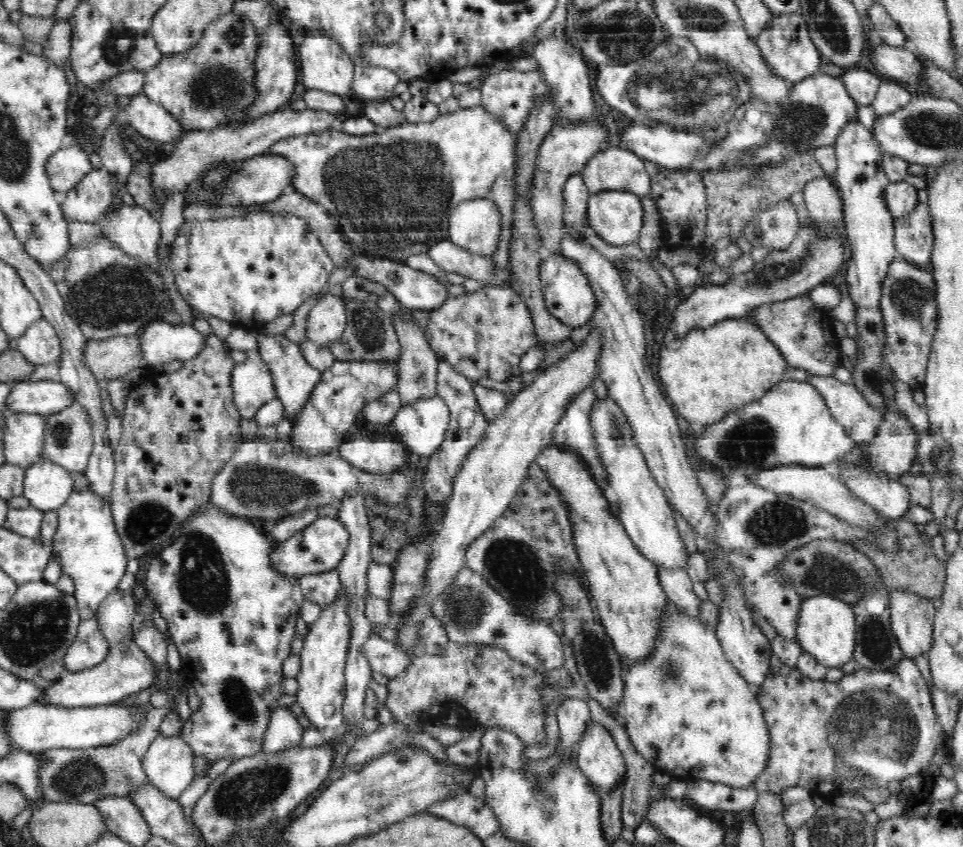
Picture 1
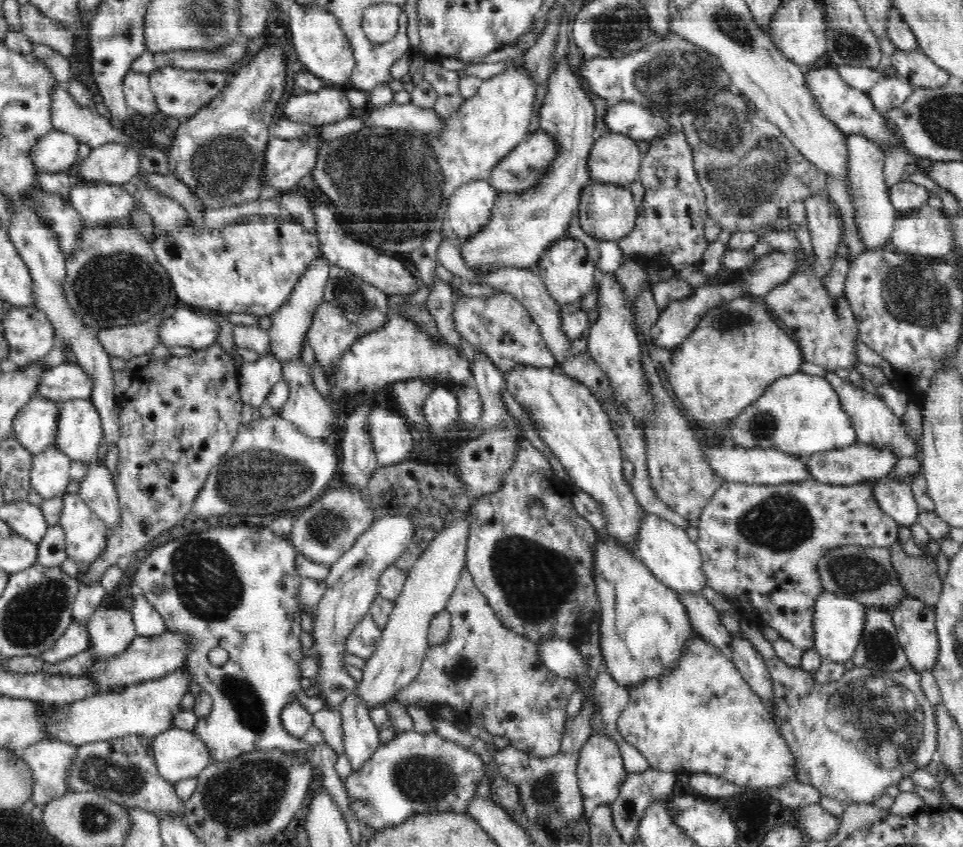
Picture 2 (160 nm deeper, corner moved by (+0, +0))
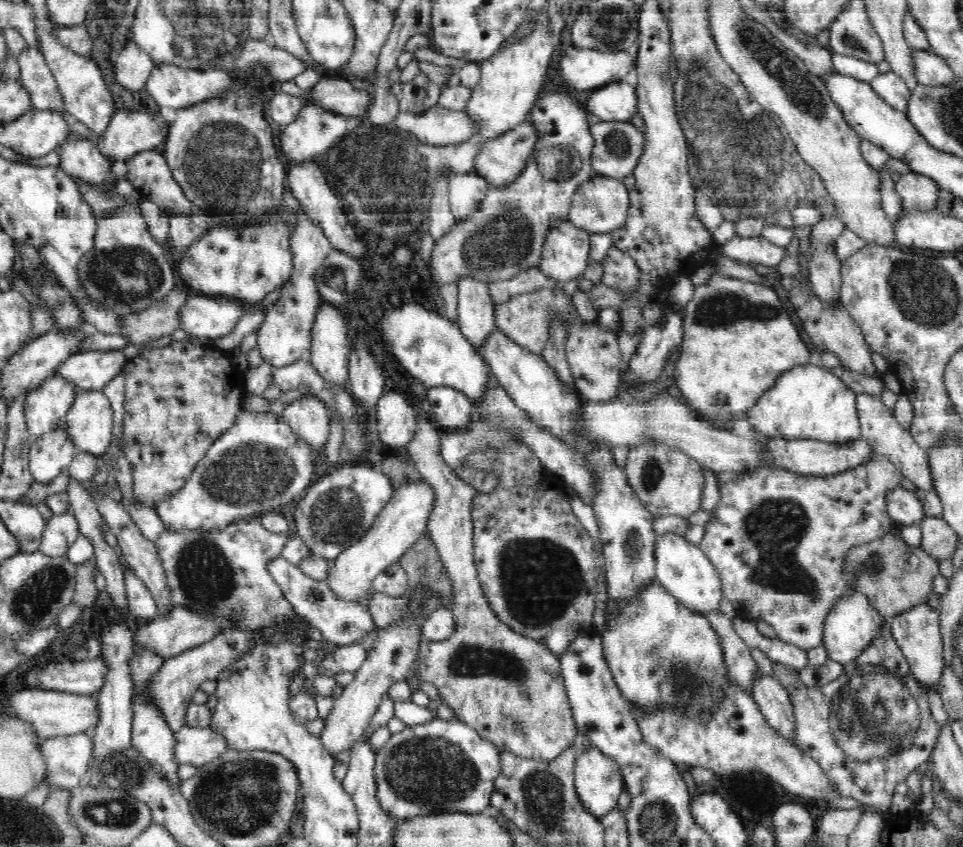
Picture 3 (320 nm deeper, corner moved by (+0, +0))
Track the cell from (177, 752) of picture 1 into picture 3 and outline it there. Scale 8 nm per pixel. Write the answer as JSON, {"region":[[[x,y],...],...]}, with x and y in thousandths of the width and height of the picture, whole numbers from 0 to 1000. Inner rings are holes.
{"region":[[[190,857],[187,862],[181,863],[182,878],[178,883],[182,902],[199,902],[210,906],[238,883],[237,877],[231,871],[231,867],[218,858],[208,860]]]}

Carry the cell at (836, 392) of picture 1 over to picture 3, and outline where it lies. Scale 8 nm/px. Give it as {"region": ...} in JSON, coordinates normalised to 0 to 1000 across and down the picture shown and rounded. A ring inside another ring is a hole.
{"region":[[[889,464],[888,477],[891,483],[894,517],[902,522],[902,525],[907,528],[907,534],[923,541],[924,545],[927,545],[937,556],[938,562],[941,562],[955,579],[970,580],[966,554],[963,553],[963,532],[953,527],[944,506],[940,506],[931,497],[927,485],[924,485],[914,470],[899,464]]]}

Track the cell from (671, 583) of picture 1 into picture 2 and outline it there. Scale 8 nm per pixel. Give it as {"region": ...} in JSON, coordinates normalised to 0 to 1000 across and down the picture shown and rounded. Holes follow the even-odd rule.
{"region":[[[706,699],[705,710],[712,719],[713,732],[719,741],[744,762],[758,776],[757,753],[758,746],[748,733],[748,726],[735,708],[729,702],[721,702],[721,699]]]}

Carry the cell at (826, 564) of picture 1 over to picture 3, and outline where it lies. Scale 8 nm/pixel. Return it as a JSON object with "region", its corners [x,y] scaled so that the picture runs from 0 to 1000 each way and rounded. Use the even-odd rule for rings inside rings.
{"region":[[[924,630],[880,652],[874,668],[885,697],[890,697],[916,726],[923,731],[948,715],[963,712],[969,699],[975,664],[956,647],[940,642],[935,632]]]}

